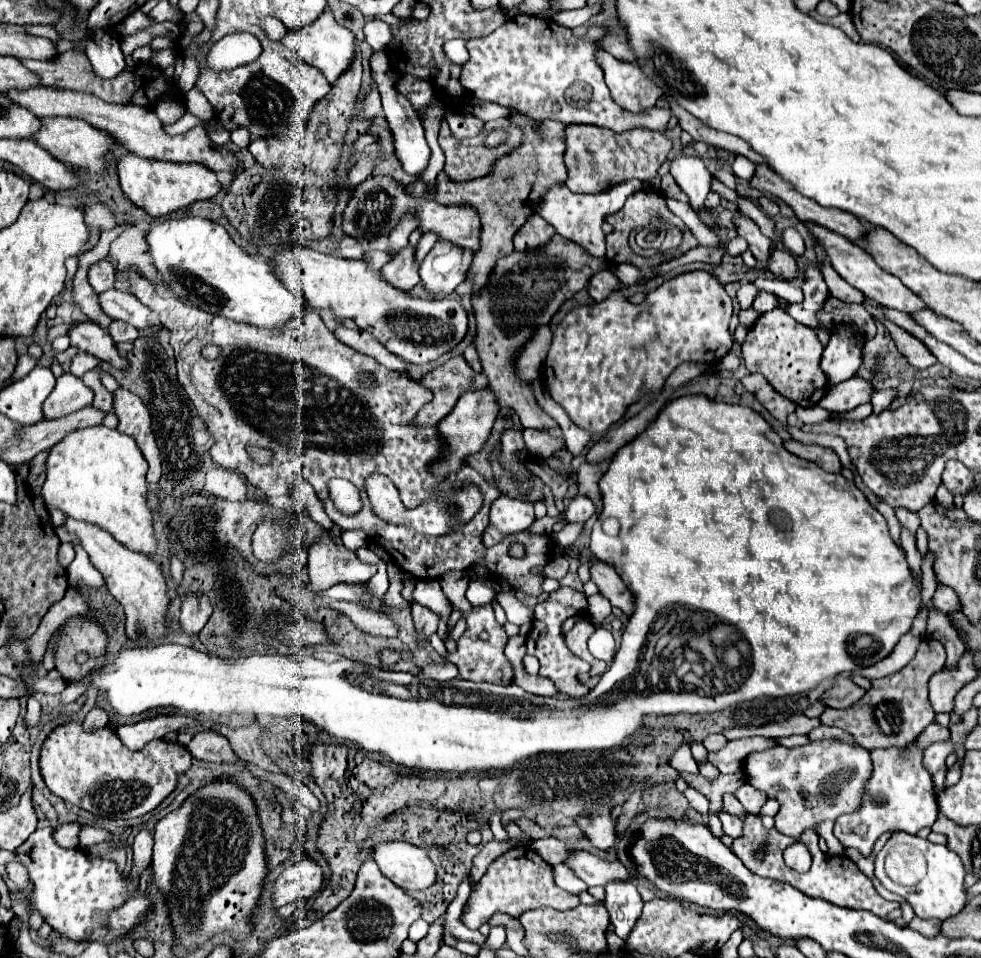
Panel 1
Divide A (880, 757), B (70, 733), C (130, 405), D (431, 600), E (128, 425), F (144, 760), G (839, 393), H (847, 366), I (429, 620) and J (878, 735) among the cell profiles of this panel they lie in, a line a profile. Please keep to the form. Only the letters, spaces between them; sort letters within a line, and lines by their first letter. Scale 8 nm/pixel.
A
B F
C E
D
G
H
I
J

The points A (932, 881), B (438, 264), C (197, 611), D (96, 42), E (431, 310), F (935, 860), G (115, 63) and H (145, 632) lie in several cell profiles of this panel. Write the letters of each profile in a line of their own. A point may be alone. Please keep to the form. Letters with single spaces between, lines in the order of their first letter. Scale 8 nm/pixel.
A F
B
C
D G
E
H

